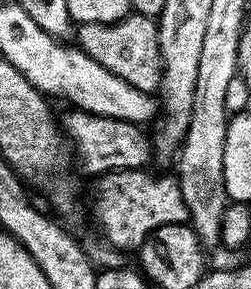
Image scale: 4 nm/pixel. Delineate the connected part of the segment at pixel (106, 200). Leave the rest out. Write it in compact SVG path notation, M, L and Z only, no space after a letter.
M111 170L109 174L99 175L96 186L96 218L100 221L99 233L111 246L128 252L128 249L138 248L150 234L166 224L187 223L189 221L186 200L182 196L182 188L175 177L168 174L148 174L142 170Z

